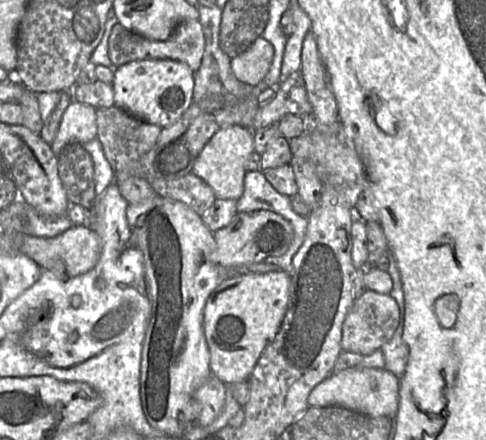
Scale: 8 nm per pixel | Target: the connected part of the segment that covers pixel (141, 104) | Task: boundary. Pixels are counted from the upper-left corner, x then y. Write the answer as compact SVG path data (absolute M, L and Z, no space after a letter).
M145 59L131 61L113 69L114 105L145 122L161 128L168 127L174 124L193 102L195 72L186 63L172 59Z

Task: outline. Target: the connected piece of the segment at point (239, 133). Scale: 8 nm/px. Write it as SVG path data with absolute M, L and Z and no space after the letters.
M232 125L217 131L206 143L195 160L191 173L205 181L213 190L216 199L241 198L244 191L246 162L254 152L252 129Z

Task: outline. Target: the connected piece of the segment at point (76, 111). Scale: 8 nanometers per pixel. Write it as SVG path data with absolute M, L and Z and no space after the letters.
M71 101L51 144L51 149L56 156L69 144L85 144L97 138L96 111L97 109L91 105Z

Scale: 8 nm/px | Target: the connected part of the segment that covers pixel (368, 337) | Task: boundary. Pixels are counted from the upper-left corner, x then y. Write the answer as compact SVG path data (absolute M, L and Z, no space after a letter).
M367 289L345 317L342 327L342 351L355 352L363 356L381 349L394 335L399 324L399 307L390 294L381 294Z

